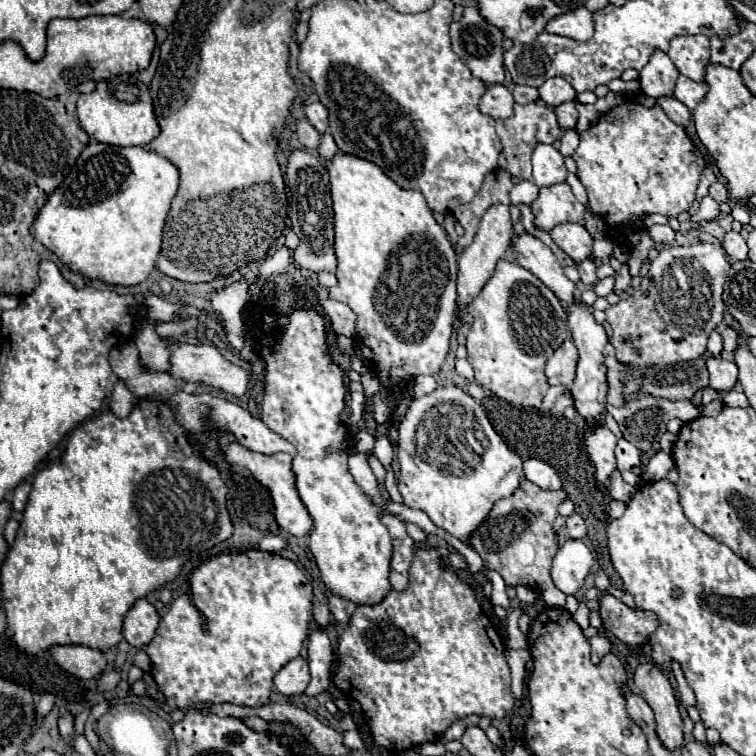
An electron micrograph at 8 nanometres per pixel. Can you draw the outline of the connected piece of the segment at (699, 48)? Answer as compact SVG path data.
M705 35L675 37L671 41L671 49L667 55L671 57L681 75L687 75L693 81L701 81L709 65L709 37Z

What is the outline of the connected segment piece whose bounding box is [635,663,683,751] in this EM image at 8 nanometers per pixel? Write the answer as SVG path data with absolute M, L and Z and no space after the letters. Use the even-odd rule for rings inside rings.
M643 663L637 667L635 671L635 687L639 689L641 697L649 703L649 707L653 709L655 713L655 723L657 723L657 735L661 739L661 743L673 751L677 747L683 745L683 719L679 715L679 703L677 703L677 697L675 697L675 691L669 683L669 679L661 673L661 669L653 663Z

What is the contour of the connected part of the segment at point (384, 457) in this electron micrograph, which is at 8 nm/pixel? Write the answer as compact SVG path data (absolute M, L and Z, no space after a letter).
M387 435L375 437L375 455L381 459L381 463L383 463L385 467L391 465L391 459L393 459L393 447L391 447Z

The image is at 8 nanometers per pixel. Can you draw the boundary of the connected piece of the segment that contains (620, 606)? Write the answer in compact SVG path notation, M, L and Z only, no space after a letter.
M605 595L599 601L603 627L625 645L641 645L657 629L657 617L647 611L633 611L621 599Z

